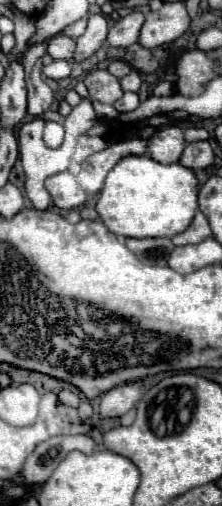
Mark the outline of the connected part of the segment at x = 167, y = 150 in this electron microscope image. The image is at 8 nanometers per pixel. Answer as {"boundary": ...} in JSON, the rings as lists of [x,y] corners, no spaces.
{"boundary":[[[179,126],[161,128],[149,140],[149,154],[153,160],[161,164],[179,162],[183,148],[185,148],[185,138]]]}

